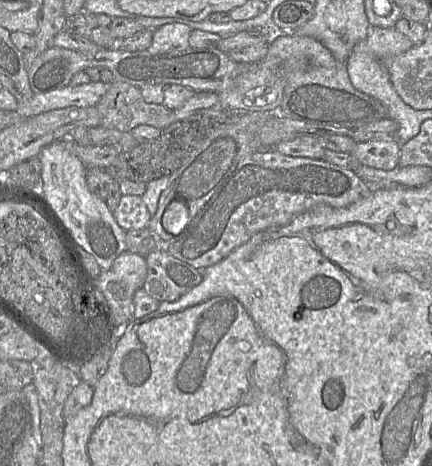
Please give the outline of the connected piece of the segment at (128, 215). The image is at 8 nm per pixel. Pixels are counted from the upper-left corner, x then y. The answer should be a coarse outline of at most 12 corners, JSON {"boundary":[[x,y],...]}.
{"boundary":[[122,195],[113,214],[124,231],[146,228],[144,201]]}

